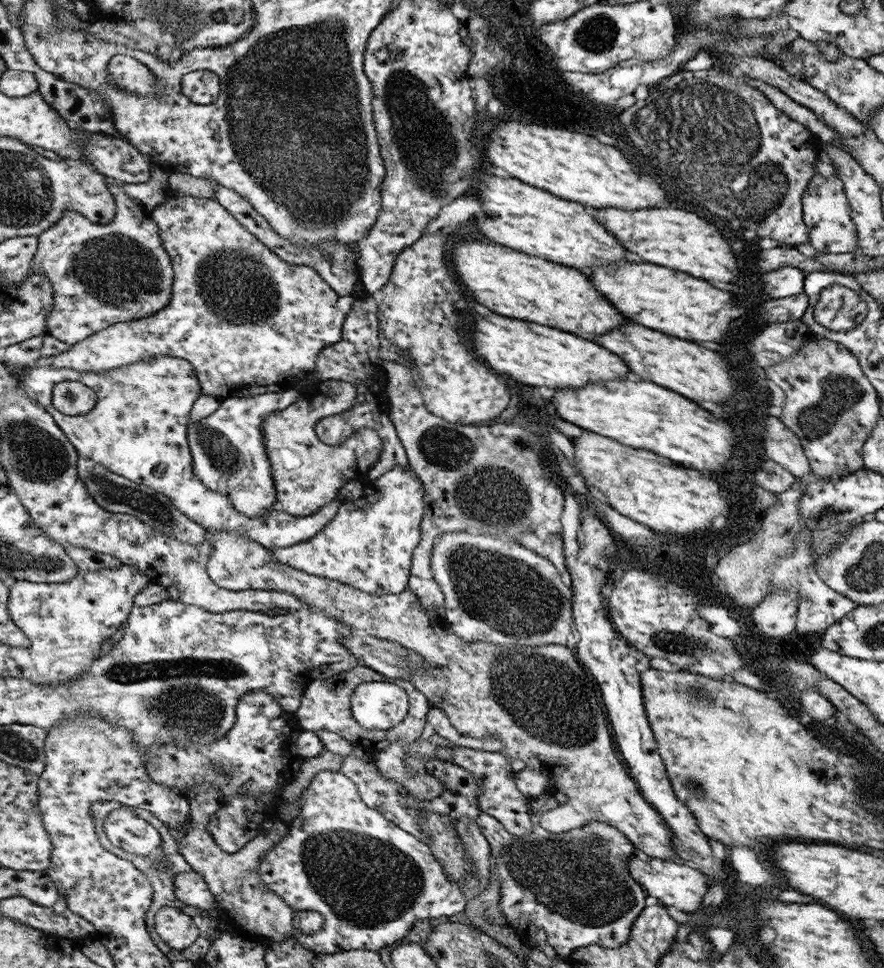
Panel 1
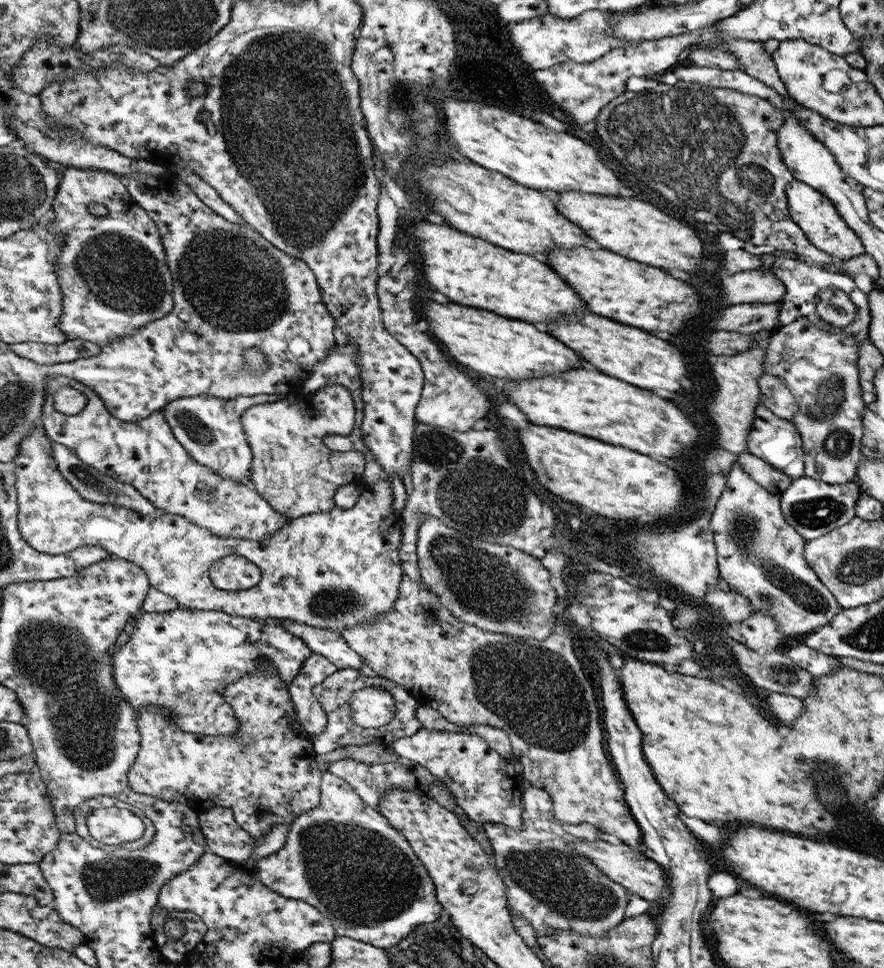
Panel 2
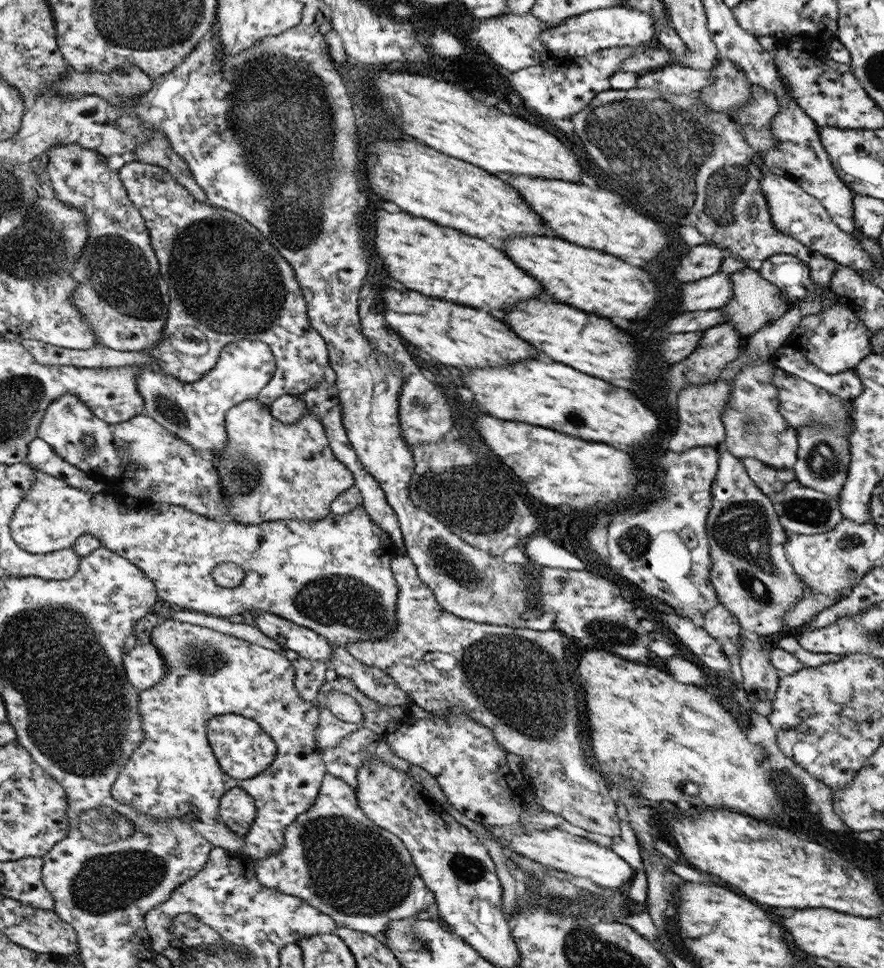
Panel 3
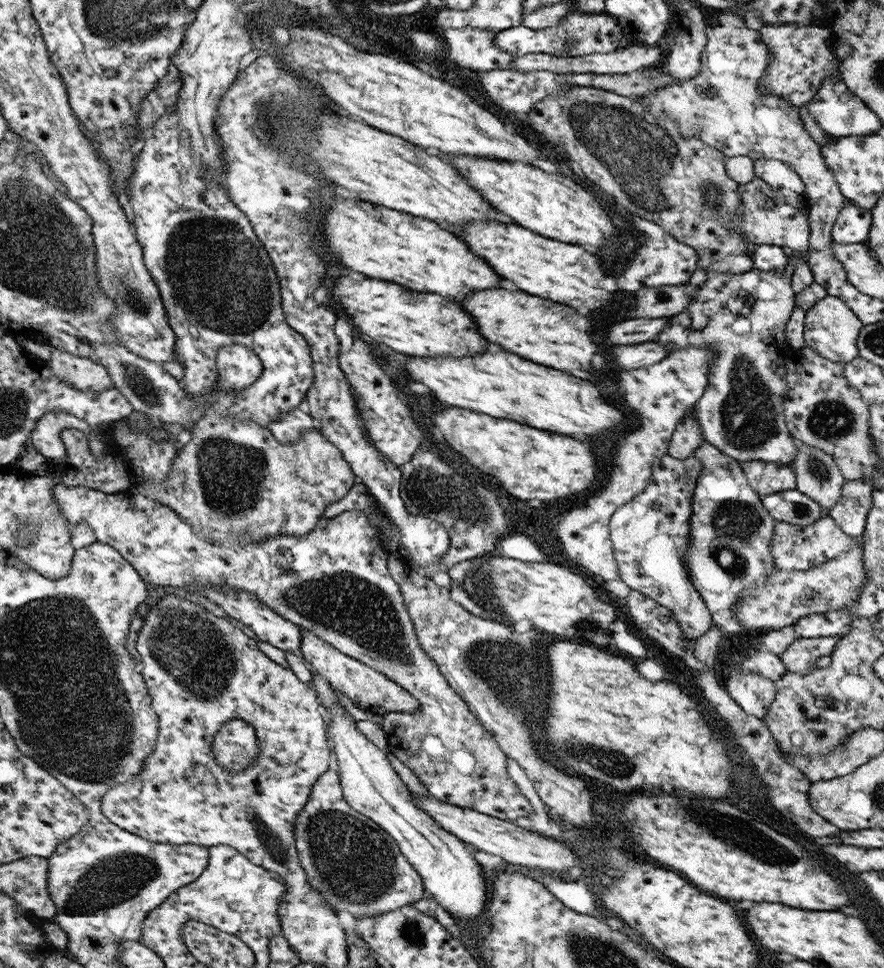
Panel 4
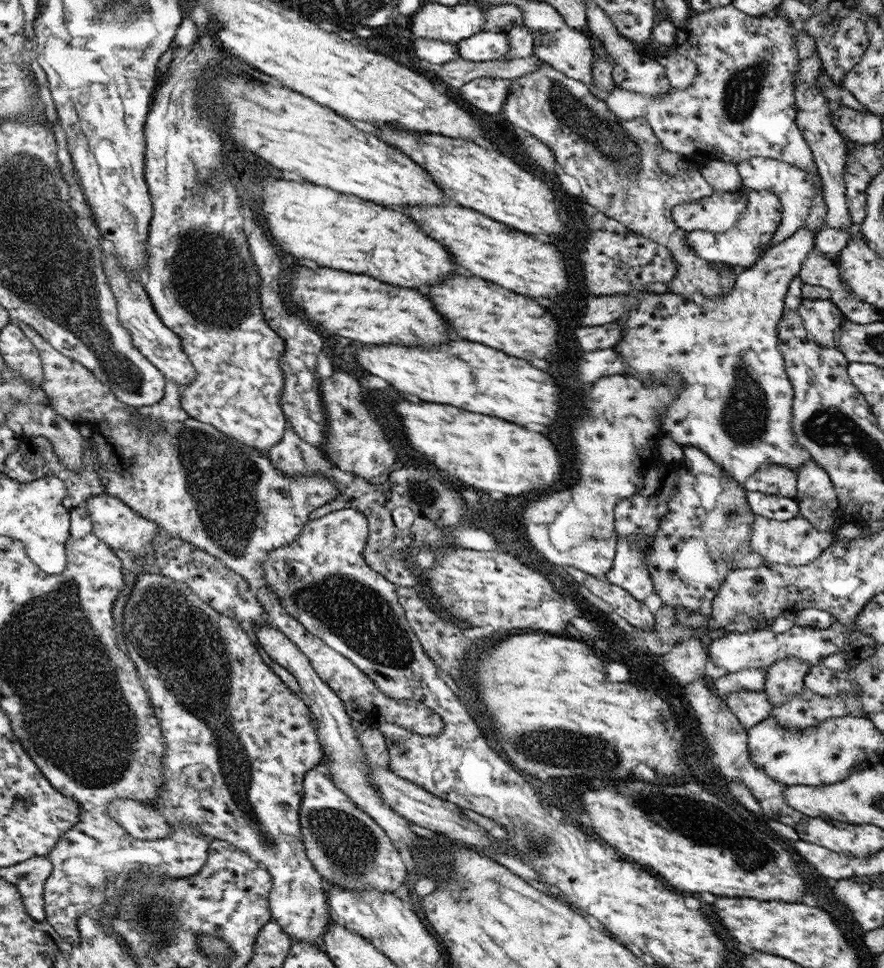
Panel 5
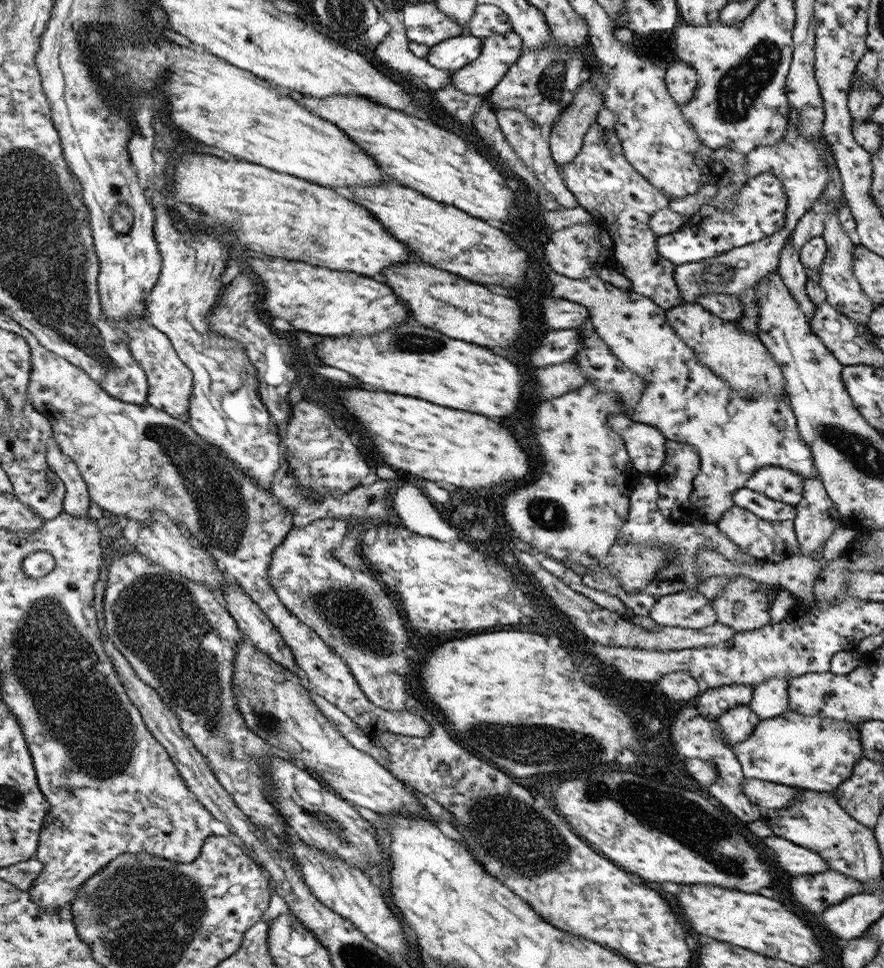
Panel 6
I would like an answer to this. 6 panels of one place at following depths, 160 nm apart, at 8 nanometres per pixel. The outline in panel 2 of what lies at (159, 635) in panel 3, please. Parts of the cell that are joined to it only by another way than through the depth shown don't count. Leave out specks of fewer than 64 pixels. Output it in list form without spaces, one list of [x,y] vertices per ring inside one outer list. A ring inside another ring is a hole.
[[[268,659],[262,661],[257,668],[256,674],[244,674],[244,678],[241,677],[236,680],[236,682],[228,684],[228,686],[222,690],[222,696],[224,696],[224,701],[232,707],[232,711],[235,712],[235,716],[240,723],[239,731],[230,737],[188,734],[188,731],[179,729],[177,724],[173,723],[170,717],[166,716],[166,714],[162,714],[160,708],[140,710],[140,714],[137,714],[137,718],[140,735],[142,736],[142,748],[139,750],[138,756],[135,758],[135,764],[131,766],[127,778],[130,780],[131,789],[135,790],[138,794],[147,794],[148,796],[153,796],[158,800],[165,800],[166,802],[186,804],[199,816],[218,806],[230,808],[238,826],[243,828],[248,834],[251,834],[253,839],[258,840],[265,836],[265,834],[271,832],[273,826],[277,826],[277,824],[291,824],[291,822],[298,819],[300,815],[304,815],[304,813],[308,813],[308,811],[318,807],[321,801],[323,774],[320,772],[315,759],[316,753],[311,735],[308,734],[309,732],[303,727],[303,723],[299,721],[299,717],[295,711],[294,700],[289,693],[289,688],[284,684],[284,678],[278,676],[277,668],[273,665],[273,662],[270,662]]]

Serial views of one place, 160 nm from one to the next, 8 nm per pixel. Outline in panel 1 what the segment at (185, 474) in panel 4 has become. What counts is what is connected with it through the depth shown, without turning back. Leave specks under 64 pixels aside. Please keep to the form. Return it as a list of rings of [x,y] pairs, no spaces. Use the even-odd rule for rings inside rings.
[[[322,380],[318,389],[324,390],[324,404],[316,406],[308,400],[302,400],[302,395],[294,405],[287,406],[284,410],[276,411],[263,420],[263,437],[268,438],[268,452],[272,454],[272,479],[276,478],[276,506],[280,511],[297,517],[309,517],[324,509],[339,496],[340,488],[343,488],[350,480],[356,479],[358,474],[366,472],[372,466],[372,460],[378,462],[378,456],[382,452],[381,438],[375,430],[361,428],[352,435],[344,444],[330,446],[324,443],[318,435],[318,424],[326,417],[339,417],[341,413],[351,410],[358,402],[358,387],[354,383],[343,380]]]

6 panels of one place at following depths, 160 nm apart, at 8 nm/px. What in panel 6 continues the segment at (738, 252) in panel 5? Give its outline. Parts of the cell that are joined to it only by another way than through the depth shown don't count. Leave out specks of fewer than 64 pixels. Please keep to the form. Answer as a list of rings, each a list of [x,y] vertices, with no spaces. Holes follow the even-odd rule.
[[[770,170],[750,178],[747,184],[732,195],[734,211],[718,211],[711,205],[704,205],[699,212],[692,215],[690,224],[676,233],[659,237],[656,246],[659,247],[660,257],[676,265],[684,265],[688,262],[700,262],[711,260],[714,256],[720,256],[722,252],[756,243],[768,236],[780,231],[785,224],[787,200],[784,194],[782,181]]]

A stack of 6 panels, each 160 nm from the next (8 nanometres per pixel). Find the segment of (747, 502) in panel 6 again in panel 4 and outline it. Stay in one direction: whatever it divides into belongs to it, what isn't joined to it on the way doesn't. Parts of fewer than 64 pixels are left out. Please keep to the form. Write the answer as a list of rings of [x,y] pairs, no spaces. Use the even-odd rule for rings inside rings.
[[[797,488],[763,496],[762,501],[776,522],[784,521],[798,526],[806,526],[828,516],[821,512],[821,507],[817,502]]]

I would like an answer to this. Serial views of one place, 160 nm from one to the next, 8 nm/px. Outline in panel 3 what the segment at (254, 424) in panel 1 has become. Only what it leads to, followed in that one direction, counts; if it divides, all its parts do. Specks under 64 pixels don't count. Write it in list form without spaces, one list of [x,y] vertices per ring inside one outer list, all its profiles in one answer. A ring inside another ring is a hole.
[[[249,339],[226,345],[219,354],[218,364],[199,381],[187,383],[174,375],[151,371],[150,368],[140,369],[135,379],[146,415],[183,438],[198,454],[199,450],[208,450],[216,458],[227,445],[227,430],[224,428],[226,412],[234,405],[258,397],[277,368],[271,347]]]

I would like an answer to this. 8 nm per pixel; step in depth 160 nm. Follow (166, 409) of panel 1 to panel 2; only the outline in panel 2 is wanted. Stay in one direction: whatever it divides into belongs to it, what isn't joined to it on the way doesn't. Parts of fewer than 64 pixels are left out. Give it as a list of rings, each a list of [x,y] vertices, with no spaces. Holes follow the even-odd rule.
[[[53,376],[49,380],[47,403],[40,419],[46,435],[54,443],[69,448],[84,464],[92,466],[98,472],[105,473],[118,481],[131,484],[159,510],[187,518],[217,535],[261,541],[292,520],[285,514],[276,512],[271,503],[266,502],[263,495],[250,484],[226,480],[220,475],[215,475],[212,469],[196,462],[196,459],[191,457],[190,452],[175,437],[174,431],[171,426],[168,426],[167,418],[164,418],[161,410],[138,422],[124,422],[115,415],[109,414],[103,405],[103,400],[89,386],[69,376]],[[63,386],[71,386],[86,395],[87,405],[84,406],[82,412],[65,415],[55,410],[54,396],[56,391]]]

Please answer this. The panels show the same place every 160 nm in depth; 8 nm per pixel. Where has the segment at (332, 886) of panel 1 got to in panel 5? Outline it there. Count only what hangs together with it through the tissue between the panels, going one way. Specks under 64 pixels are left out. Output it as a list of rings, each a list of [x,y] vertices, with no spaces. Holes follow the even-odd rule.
[[[316,769],[307,770],[303,778],[299,822],[307,857],[330,886],[361,891],[374,887],[379,891],[396,892],[408,876],[398,850],[376,821],[359,806],[354,806],[354,801],[343,790],[338,790],[332,781]]]

